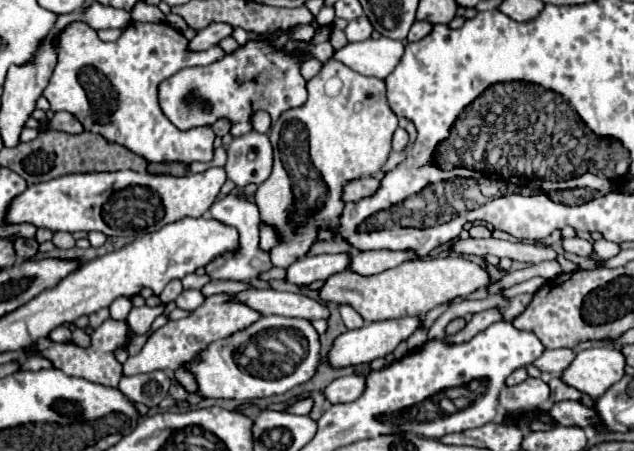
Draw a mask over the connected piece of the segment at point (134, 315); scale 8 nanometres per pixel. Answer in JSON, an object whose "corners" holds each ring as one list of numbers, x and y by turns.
{"corners":[[144,305,144,307,138,307,138,309,134,307,130,311,130,315,128,315,126,321,128,321,128,325,130,325,130,329,132,329,134,335,144,335,144,333,150,331,154,319,162,311,164,311,164,305,160,305,160,307,148,307,148,305]]}

